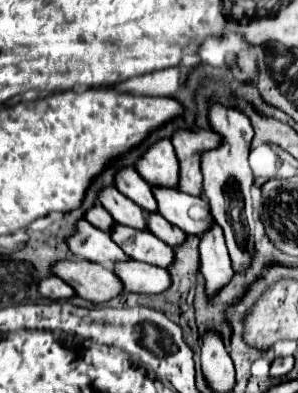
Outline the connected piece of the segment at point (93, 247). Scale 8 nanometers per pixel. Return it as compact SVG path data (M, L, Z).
M85 219L77 221L75 233L67 237L65 243L75 259L87 259L101 265L111 265L115 261L129 261L129 257L111 241L107 231L93 227Z

